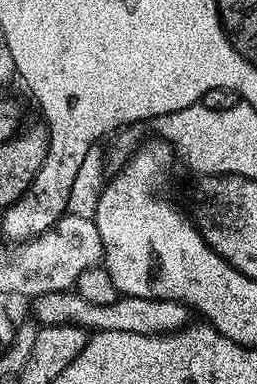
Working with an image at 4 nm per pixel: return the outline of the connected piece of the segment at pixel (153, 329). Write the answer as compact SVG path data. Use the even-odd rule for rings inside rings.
M74 291L49 292L34 297L35 316L40 325L78 324L81 328L99 332L136 332L137 334L170 334L188 327L189 309L175 300L150 300L136 296L123 296L111 304L85 302ZM95 328L95 329L94 329Z

